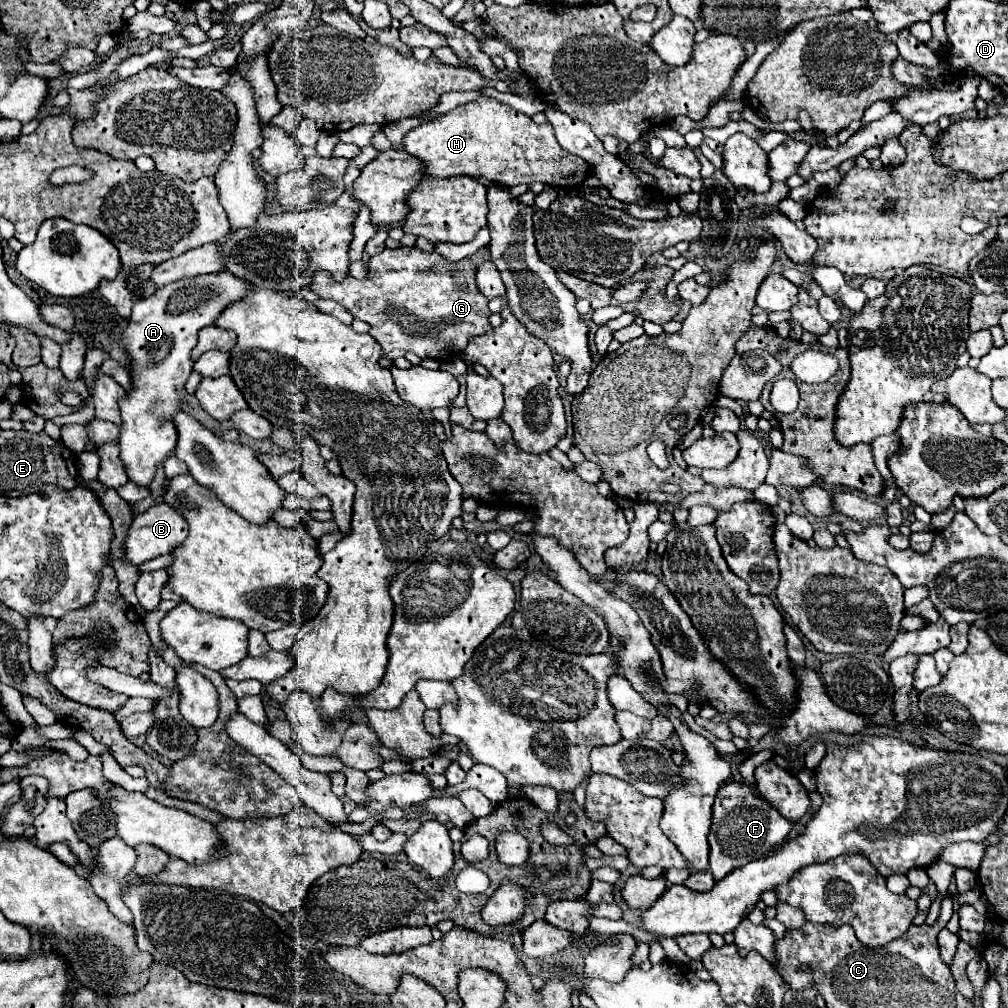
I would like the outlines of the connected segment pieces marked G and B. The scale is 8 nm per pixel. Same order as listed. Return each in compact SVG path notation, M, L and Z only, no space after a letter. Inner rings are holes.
M385 248L369 260L365 280L347 276L343 282L335 282L327 274L315 274L309 288L321 298L343 304L355 318L365 320L371 326L369 334L381 344L383 352L405 350L441 362L459 356L467 348L467 340L491 330L491 312L487 298L481 296L475 284L475 266L469 260L449 264L437 252Z
M159 502L151 506L147 512L137 514L129 528L129 536L125 542L125 560L131 564L141 564L145 560L153 560L161 554L171 554L175 546L179 546L187 538L187 520L169 504Z

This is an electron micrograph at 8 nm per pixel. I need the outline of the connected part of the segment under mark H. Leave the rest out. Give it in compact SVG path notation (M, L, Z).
M477 98L469 104L457 106L451 112L439 116L433 122L425 122L403 136L403 150L423 162L423 172L431 178L451 178L451 176L471 176L479 178L485 176L489 182L495 184L535 184L543 182L549 186L563 186L563 188L579 188L583 186L585 176L589 174L589 164L579 156L569 154L563 150L553 136L551 124L535 124L529 116L515 112L511 106L497 102L495 98Z

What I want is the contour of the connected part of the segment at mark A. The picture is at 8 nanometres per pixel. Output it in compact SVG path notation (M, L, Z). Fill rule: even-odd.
M231 272L195 276L155 290L153 296L133 306L129 326L123 332L121 346L133 358L133 388L121 400L121 462L131 482L149 488L157 466L177 444L173 414L179 408L183 386L193 370L191 350L197 344L197 332L217 320L217 316L235 300L241 300L251 284Z

